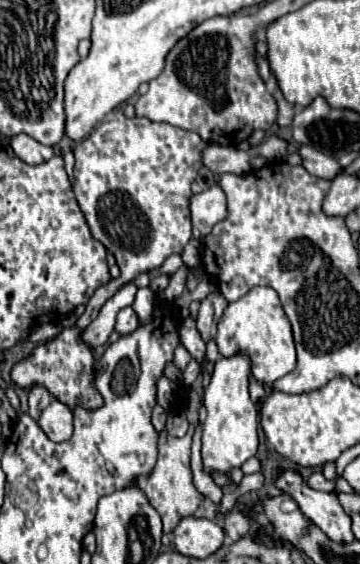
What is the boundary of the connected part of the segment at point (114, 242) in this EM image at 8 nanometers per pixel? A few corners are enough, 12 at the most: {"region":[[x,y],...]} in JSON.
{"region":[[113,111],[75,145],[75,197],[117,259],[87,325],[191,239],[209,141]]}

